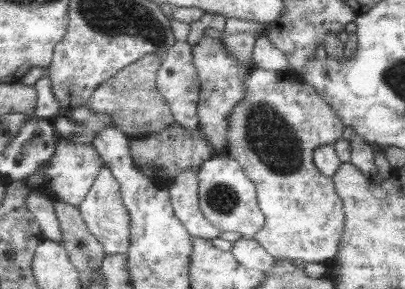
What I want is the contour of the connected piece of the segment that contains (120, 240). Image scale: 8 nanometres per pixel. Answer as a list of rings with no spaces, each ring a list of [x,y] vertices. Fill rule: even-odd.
[[[104,164],[78,209],[89,232],[101,243],[105,254],[126,254],[130,247],[130,216],[121,200],[120,182]]]

